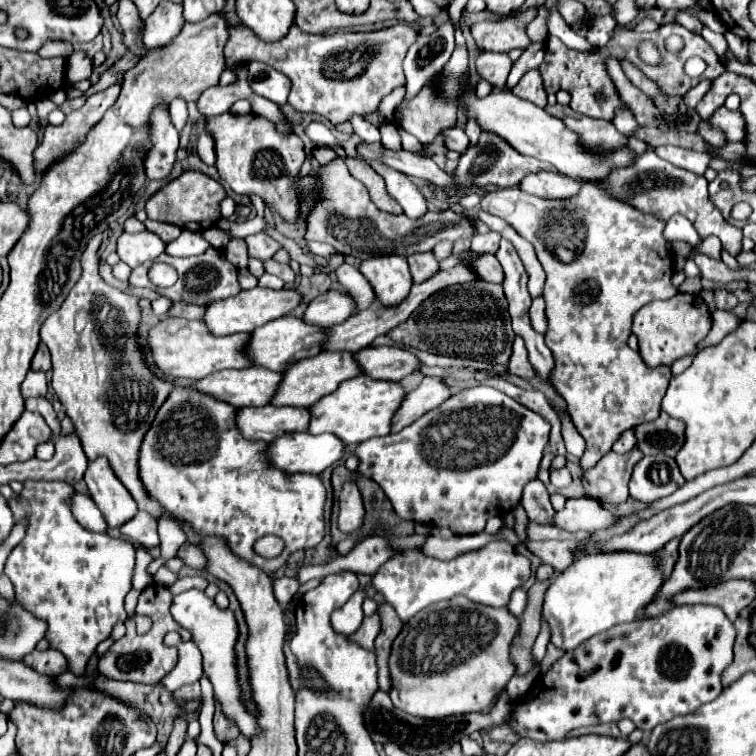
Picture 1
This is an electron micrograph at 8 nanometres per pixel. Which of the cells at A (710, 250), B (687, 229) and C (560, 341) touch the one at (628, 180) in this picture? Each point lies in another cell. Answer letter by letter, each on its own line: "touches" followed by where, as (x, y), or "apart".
A: touches (717, 237)
B: touches (689, 221)
C: touches (627, 203)

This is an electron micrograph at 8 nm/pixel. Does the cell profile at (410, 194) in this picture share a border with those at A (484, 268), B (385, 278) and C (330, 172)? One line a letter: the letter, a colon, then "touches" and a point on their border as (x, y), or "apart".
A: apart
B: apart
C: touches (412, 217)

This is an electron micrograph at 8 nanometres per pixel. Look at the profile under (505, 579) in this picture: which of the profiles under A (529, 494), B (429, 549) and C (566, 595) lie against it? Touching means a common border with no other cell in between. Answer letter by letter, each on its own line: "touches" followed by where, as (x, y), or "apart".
A: apart
B: touches (451, 558)
C: apart

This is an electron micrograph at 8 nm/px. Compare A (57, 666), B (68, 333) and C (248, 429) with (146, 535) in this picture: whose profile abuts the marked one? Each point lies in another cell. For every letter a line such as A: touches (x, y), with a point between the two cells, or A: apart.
A: apart
B: touches (149, 514)
C: apart

